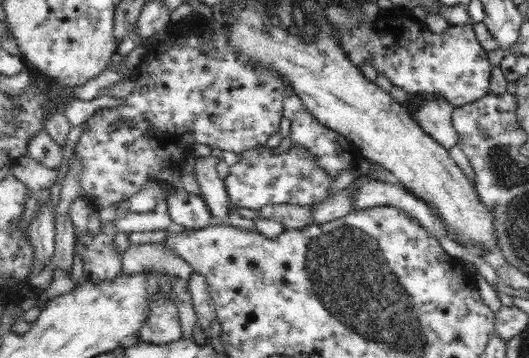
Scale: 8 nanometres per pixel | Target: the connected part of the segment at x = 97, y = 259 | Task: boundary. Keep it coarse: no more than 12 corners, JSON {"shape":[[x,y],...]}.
{"shape":[[117,220],[73,239],[86,281],[113,283],[123,275],[115,245]]}

